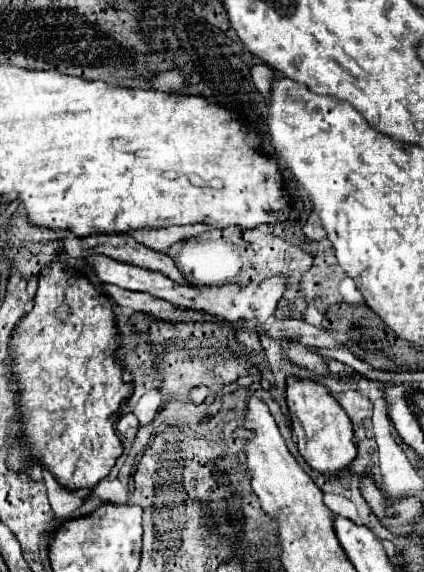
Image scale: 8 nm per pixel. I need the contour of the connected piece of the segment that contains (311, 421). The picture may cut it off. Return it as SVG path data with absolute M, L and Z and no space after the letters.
M288 378L286 380L286 400L292 420L292 430L298 438L298 452L306 460L306 464L320 474L338 474L346 466L352 464L358 450L352 442L352 422L340 404L330 396L330 392L304 378Z

